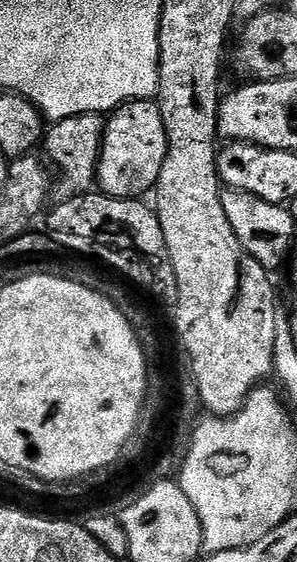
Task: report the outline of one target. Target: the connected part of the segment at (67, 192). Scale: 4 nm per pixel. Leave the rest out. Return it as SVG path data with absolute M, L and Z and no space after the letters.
M85 113L53 122L44 133L44 157L56 170L52 193L58 201L67 201L91 192L98 180L98 156L102 150L102 136L106 130L103 114Z

